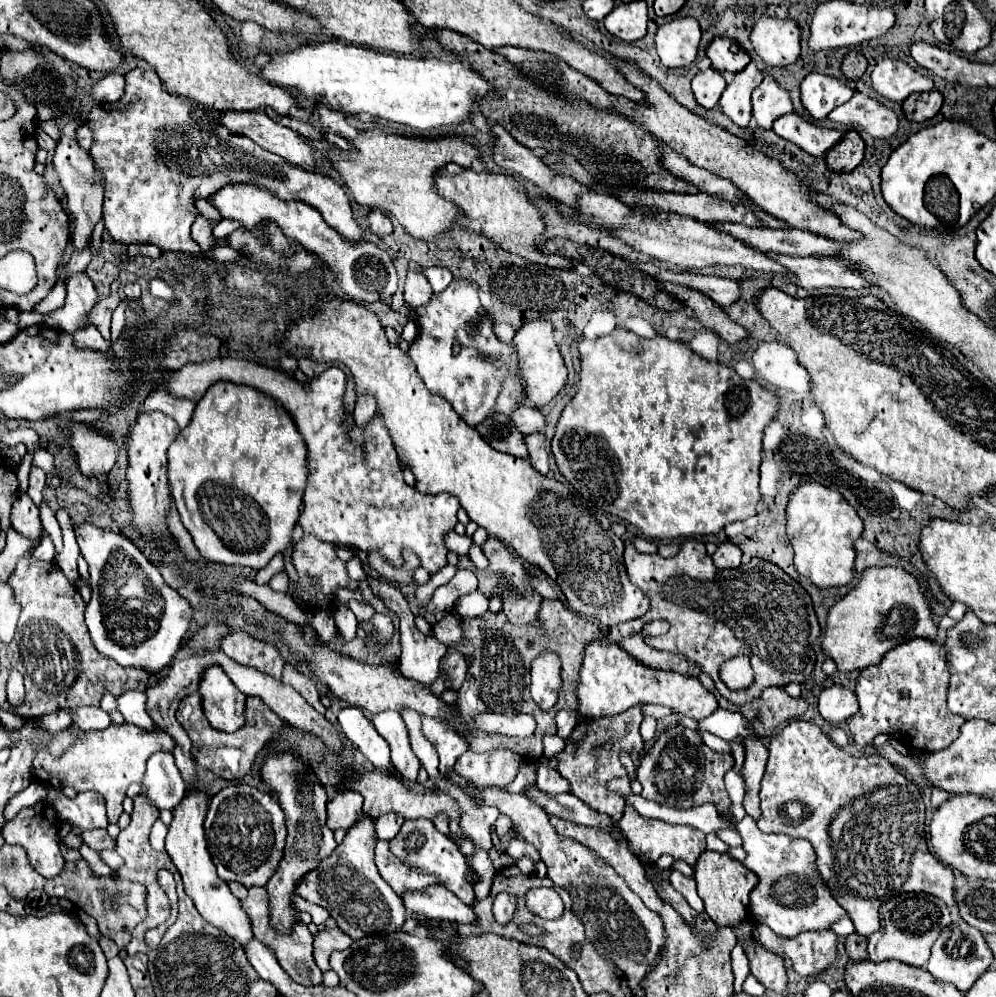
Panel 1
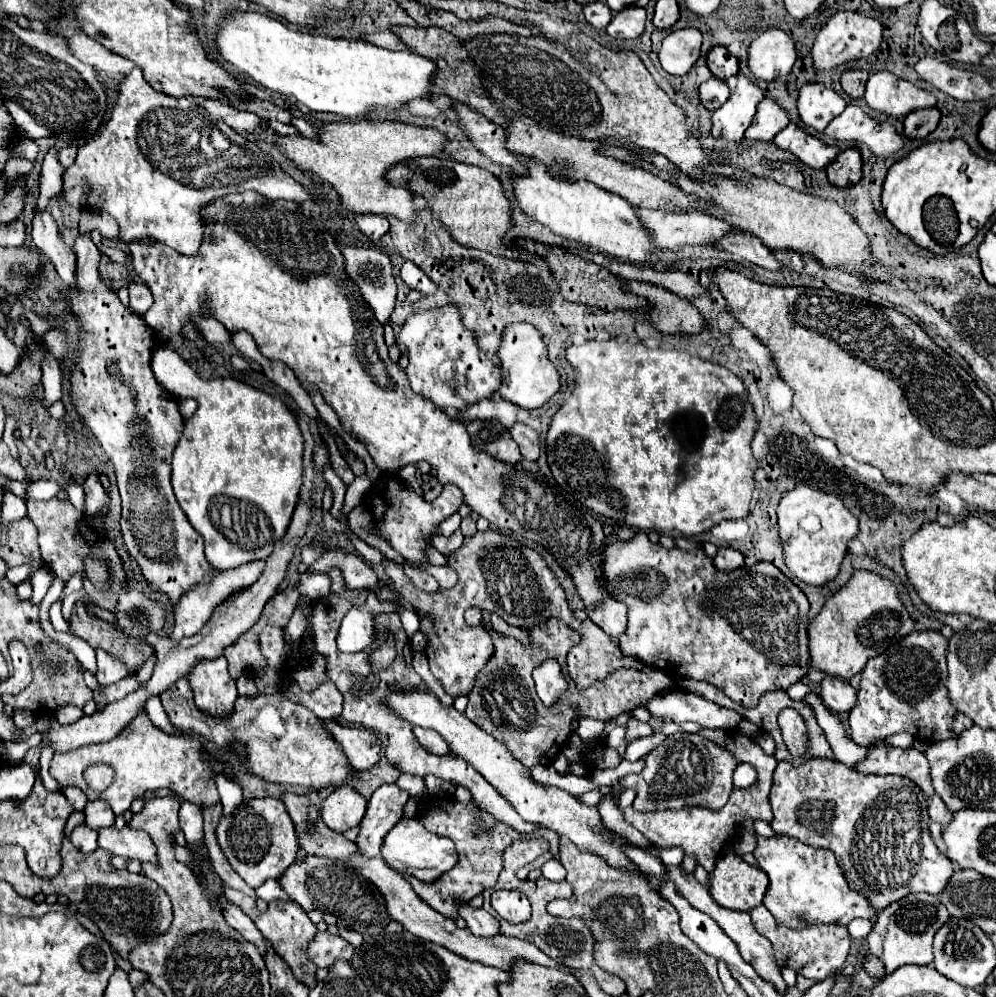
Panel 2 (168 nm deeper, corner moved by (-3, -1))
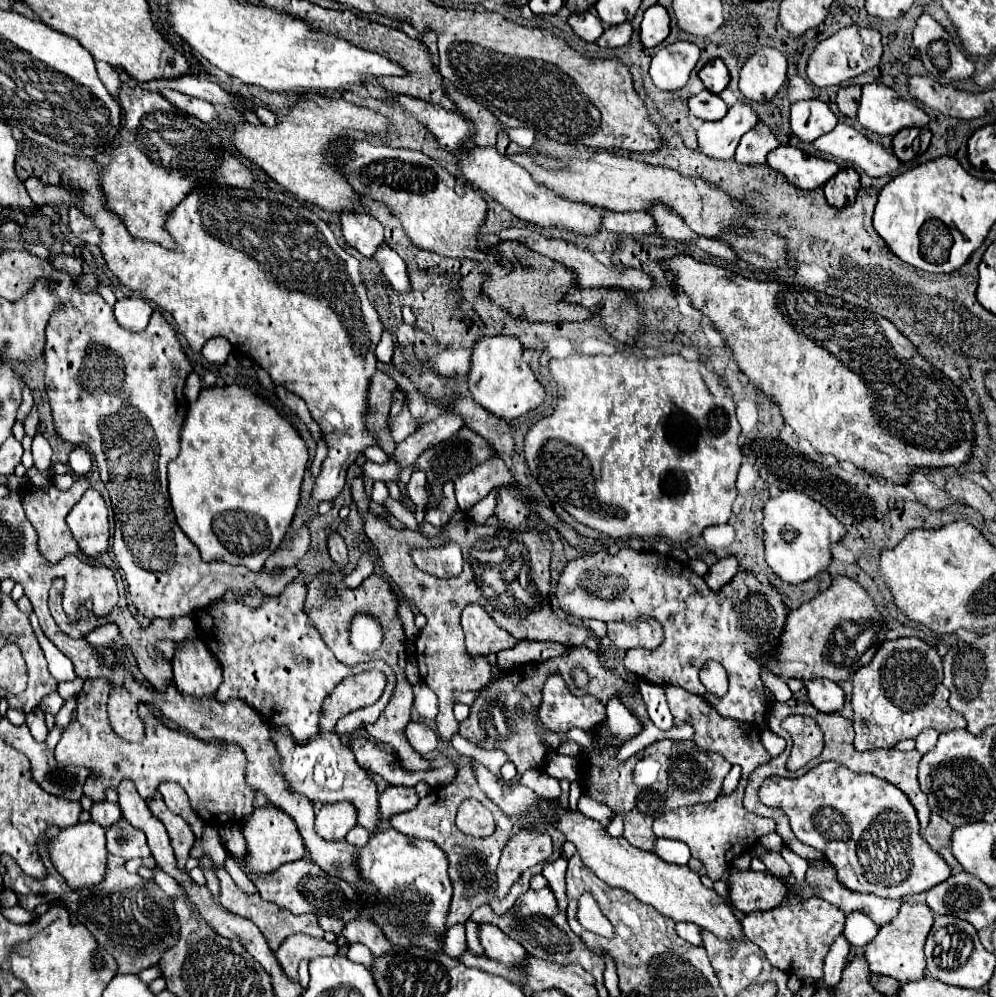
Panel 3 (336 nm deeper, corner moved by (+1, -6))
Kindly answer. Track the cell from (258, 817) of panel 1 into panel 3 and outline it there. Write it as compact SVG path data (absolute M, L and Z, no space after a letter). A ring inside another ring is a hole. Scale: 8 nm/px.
M273 806L255 808L253 814L245 818L245 822L239 822L239 824L241 824L245 844L247 844L247 854L239 864L247 874L259 874L259 872L271 874L273 870L277 870L277 866L301 860L305 856L305 846L303 846L303 840L299 836L295 822L285 812Z

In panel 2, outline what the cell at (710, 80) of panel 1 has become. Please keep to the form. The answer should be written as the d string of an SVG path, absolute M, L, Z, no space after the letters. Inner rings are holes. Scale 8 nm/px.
M711 77L709 81L705 81L703 85L699 85L699 99L701 99L701 105L709 111L715 111L719 109L727 99L729 99L729 87L725 85L725 81L719 81L715 77Z

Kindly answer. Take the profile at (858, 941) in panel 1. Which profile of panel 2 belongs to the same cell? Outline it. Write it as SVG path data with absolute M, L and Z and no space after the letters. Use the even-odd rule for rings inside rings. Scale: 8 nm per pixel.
M867 955L867 957L865 957L863 967L865 967L865 971L869 973L869 977L873 977L873 979L885 977L885 967L883 967L881 961L879 961L877 957L873 957L873 955Z

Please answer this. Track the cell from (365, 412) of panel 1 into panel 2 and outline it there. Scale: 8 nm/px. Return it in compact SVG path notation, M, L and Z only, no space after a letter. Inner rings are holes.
M367 477L355 479L355 481L347 487L345 505L343 505L343 509L341 509L341 515L343 515L343 517L347 517L357 505L361 505L361 501L363 501L363 497L365 497L365 493L367 493L369 487L371 487L371 481L369 481Z

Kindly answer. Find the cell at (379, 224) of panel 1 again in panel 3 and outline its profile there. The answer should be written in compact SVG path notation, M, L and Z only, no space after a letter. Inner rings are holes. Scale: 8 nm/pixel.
M341 214L343 236L351 248L371 258L383 242L383 226L371 214Z

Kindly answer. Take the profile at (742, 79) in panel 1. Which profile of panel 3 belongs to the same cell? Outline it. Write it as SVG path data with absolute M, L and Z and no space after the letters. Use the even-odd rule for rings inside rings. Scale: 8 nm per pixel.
M737 102L729 108L725 118L715 122L703 122L697 128L699 150L711 158L733 158L741 136L749 132L757 122L757 112L747 102Z

